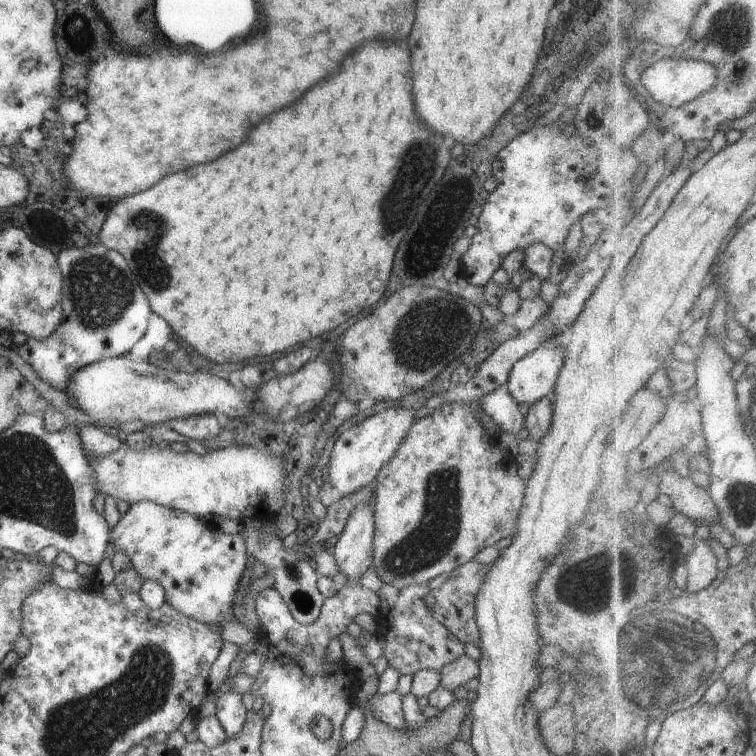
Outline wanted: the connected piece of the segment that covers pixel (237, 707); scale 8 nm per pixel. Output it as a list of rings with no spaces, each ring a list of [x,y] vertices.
[[[226,680],[216,694],[216,718],[227,738],[232,738],[242,732],[247,720],[247,710],[242,702],[242,695],[236,692],[232,680]]]

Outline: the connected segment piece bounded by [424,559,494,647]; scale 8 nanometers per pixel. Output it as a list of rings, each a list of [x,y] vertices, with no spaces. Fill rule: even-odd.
[[[469,561],[467,564],[456,568],[452,573],[448,574],[448,580],[444,582],[442,588],[431,590],[428,592],[424,601],[428,610],[440,624],[444,624],[448,631],[456,636],[462,644],[472,643],[474,646],[480,644],[480,628],[476,624],[476,596],[488,576],[488,572],[492,572],[494,564],[480,564],[480,562]]]

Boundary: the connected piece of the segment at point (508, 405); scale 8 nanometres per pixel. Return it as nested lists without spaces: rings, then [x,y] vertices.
[[[501,388],[494,390],[480,399],[480,402],[484,412],[494,421],[494,426],[517,438],[525,435],[525,417],[516,400],[507,391]]]

